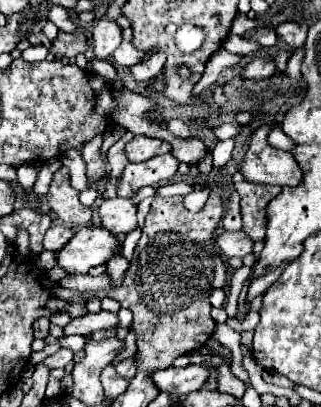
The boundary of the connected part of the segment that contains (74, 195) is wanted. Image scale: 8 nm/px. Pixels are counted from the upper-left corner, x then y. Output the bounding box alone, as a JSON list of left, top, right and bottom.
[38,177,92,227]

